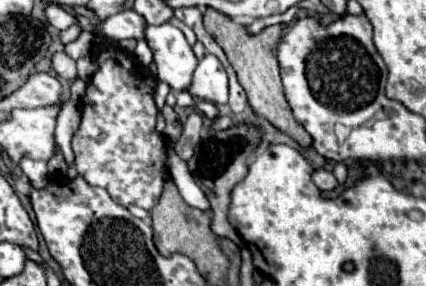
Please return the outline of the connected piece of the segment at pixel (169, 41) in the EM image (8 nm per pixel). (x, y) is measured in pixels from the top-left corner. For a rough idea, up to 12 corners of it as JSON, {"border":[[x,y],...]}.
{"border":[[169,22],[145,26],[157,78],[189,86],[197,58]]}

